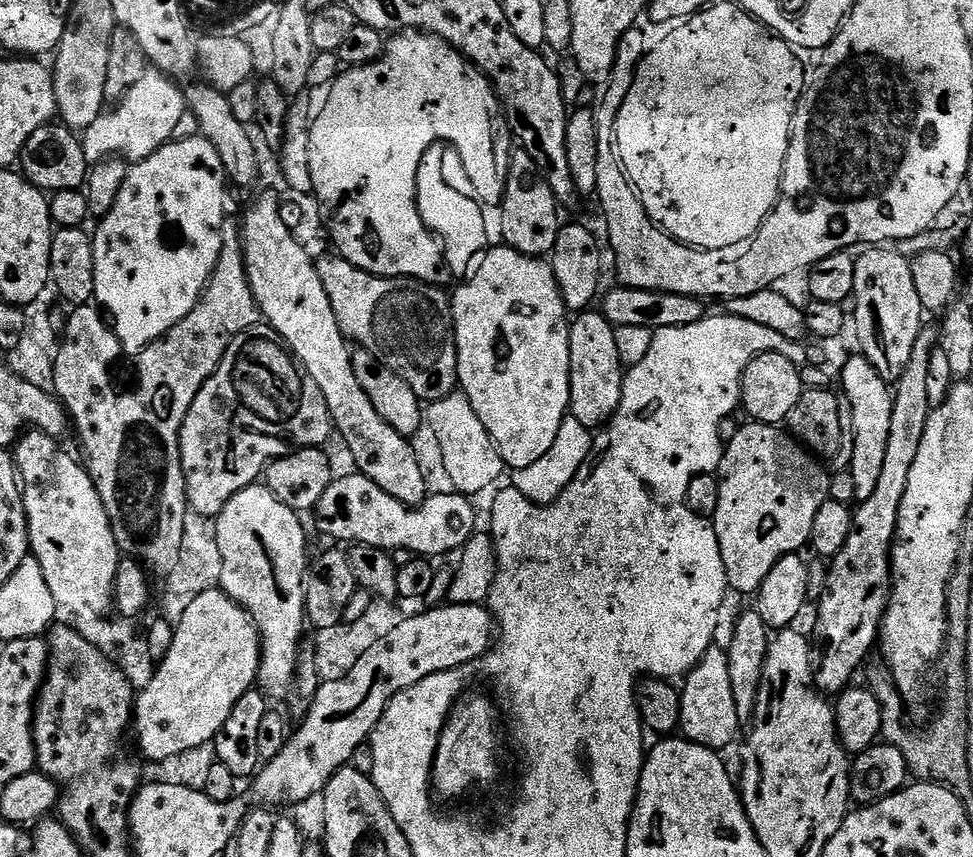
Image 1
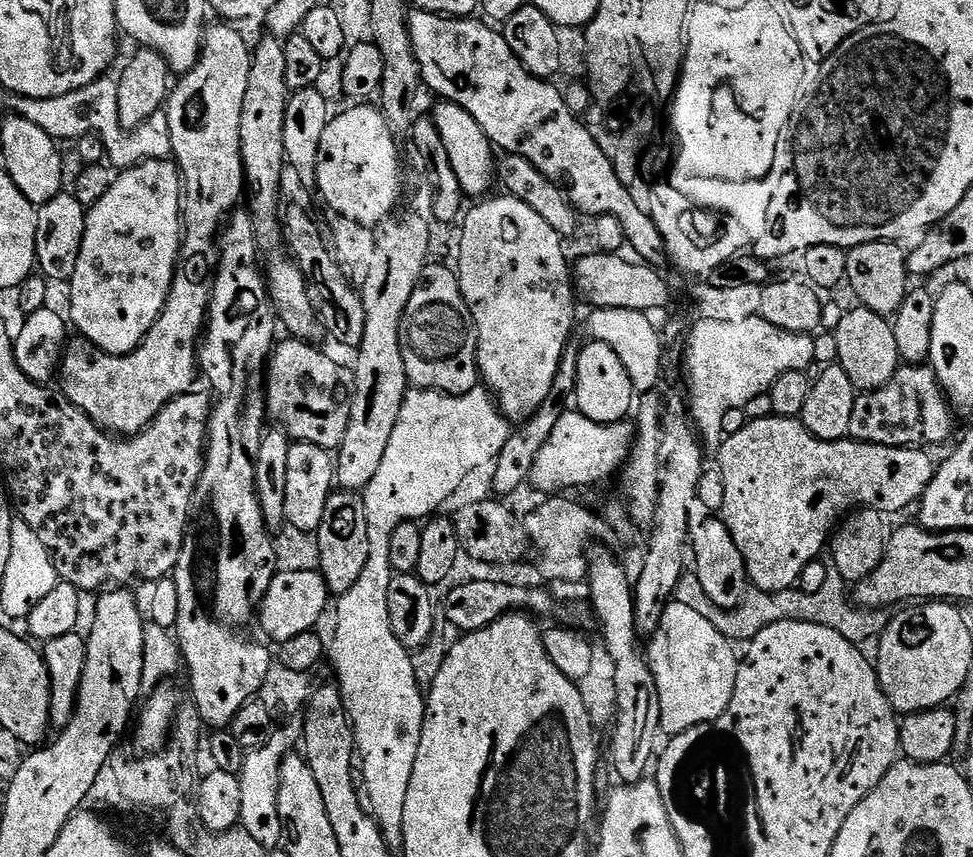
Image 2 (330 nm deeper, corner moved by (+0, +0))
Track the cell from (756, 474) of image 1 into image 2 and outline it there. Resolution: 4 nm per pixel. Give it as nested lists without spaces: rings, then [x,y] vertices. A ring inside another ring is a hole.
[[[775,414],[767,416],[764,420],[748,420],[745,425],[745,428],[738,429],[733,436],[731,433],[718,448],[718,451],[720,451],[718,467],[725,476],[726,488],[722,519],[724,525],[730,530],[734,542],[738,546],[738,550],[742,550],[742,558],[746,562],[749,581],[762,592],[781,592],[787,588],[797,587],[800,583],[800,575],[805,570],[807,564],[811,560],[817,559],[821,555],[820,551],[823,548],[825,551],[826,545],[830,540],[830,533],[837,527],[841,517],[849,510],[856,510],[863,506],[865,508],[876,508],[885,514],[900,512],[903,508],[910,507],[912,503],[913,507],[923,497],[925,490],[928,489],[928,483],[932,480],[934,463],[932,464],[931,458],[924,453],[927,451],[920,448],[887,448],[881,444],[862,444],[860,441],[851,438],[820,440],[814,434],[810,434],[810,430],[799,419]]]

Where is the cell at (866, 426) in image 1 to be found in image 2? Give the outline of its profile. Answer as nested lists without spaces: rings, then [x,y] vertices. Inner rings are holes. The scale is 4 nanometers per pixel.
[[[856,306],[856,309],[845,311],[841,325],[834,332],[838,342],[838,363],[846,370],[850,382],[857,390],[871,390],[886,386],[890,378],[902,367],[898,342],[894,342],[894,330],[892,324],[877,312],[871,312],[869,308]]]

